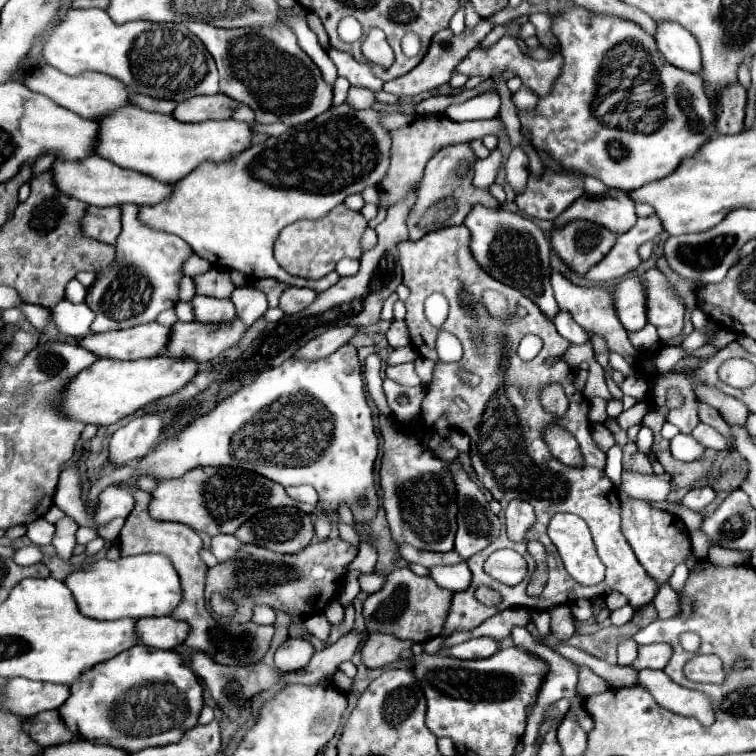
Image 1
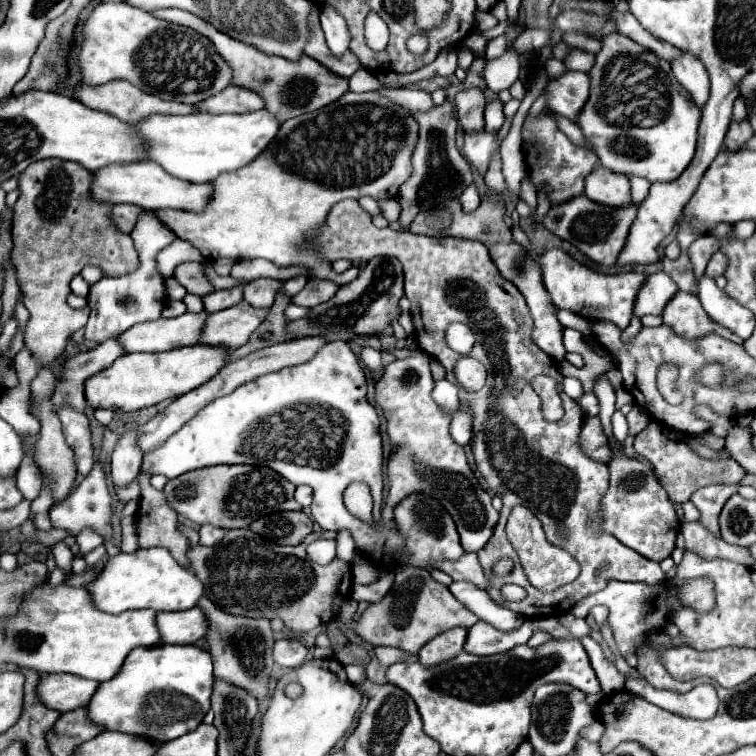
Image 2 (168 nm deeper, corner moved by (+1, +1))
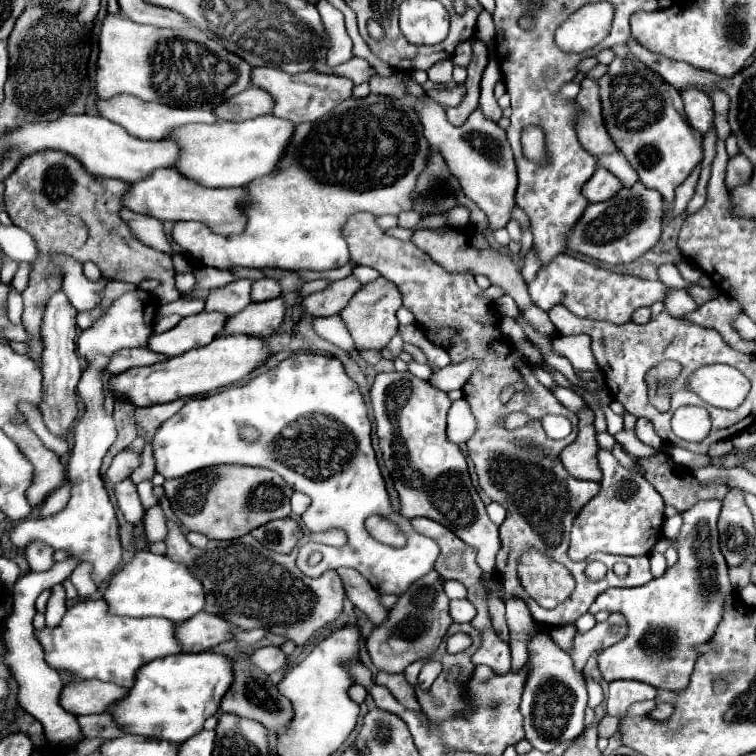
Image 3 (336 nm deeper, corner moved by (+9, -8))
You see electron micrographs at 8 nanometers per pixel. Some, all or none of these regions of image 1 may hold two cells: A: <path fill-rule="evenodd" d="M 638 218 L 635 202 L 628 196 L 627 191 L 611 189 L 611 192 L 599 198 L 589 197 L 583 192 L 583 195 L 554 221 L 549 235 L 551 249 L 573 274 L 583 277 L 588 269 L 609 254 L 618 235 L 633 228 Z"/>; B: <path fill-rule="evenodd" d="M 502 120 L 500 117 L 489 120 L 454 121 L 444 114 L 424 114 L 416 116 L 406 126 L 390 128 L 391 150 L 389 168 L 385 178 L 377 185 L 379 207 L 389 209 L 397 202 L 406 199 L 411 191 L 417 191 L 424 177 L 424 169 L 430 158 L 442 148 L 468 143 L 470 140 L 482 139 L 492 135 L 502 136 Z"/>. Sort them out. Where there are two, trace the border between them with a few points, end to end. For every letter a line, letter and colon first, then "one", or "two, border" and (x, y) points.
A: two, border (554, 226), (562, 226), (575, 220), (586, 220), (606, 227), (617, 235)
B: one

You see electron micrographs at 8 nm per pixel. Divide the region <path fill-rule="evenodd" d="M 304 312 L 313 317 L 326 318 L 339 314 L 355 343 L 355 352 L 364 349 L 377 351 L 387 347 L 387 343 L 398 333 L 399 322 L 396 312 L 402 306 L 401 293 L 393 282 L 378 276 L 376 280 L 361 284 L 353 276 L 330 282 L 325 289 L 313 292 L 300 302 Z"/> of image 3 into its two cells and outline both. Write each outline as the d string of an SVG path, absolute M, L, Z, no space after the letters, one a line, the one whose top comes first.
M353 276L330 282L325 289L302 298L301 306L307 315L326 318L339 314L353 294L361 288L361 282Z
M379 275L376 280L362 284L361 288L348 300L343 310L339 312L341 320L347 326L346 329L355 343L355 352L364 349L380 351L387 347L387 343L398 333L397 328L400 325L395 315L401 306L401 293L387 278Z

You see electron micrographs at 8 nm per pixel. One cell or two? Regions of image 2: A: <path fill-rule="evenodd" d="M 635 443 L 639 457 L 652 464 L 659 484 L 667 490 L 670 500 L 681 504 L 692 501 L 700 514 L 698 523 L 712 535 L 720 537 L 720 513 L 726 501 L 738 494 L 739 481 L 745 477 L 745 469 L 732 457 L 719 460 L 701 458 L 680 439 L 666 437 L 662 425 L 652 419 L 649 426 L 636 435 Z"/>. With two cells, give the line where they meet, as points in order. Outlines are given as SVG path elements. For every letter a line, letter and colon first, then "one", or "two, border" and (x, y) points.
A: two, border (738, 484), (706, 484), (700, 487), (689, 498), (690, 500)

